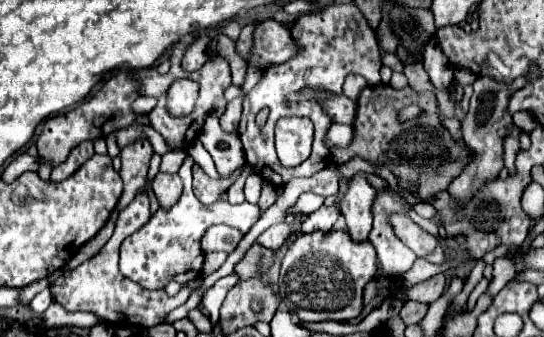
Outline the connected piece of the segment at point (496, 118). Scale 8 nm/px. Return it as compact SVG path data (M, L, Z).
M488 75L486 77L478 77L474 81L474 95L470 97L470 109L468 109L468 113L462 119L462 135L464 135L466 145L472 149L472 159L464 167L462 175L458 175L448 187L448 193L454 195L456 199L460 199L460 201L470 199L472 193L486 179L496 177L500 173L500 169L504 167L504 163L502 163L502 145L504 145L502 139L506 135L510 135L510 131L516 129L516 125L512 121L512 115L508 113L508 101L510 101L512 93L518 91L522 85L524 85L522 77L518 77L512 83L500 83L500 81L490 79Z

